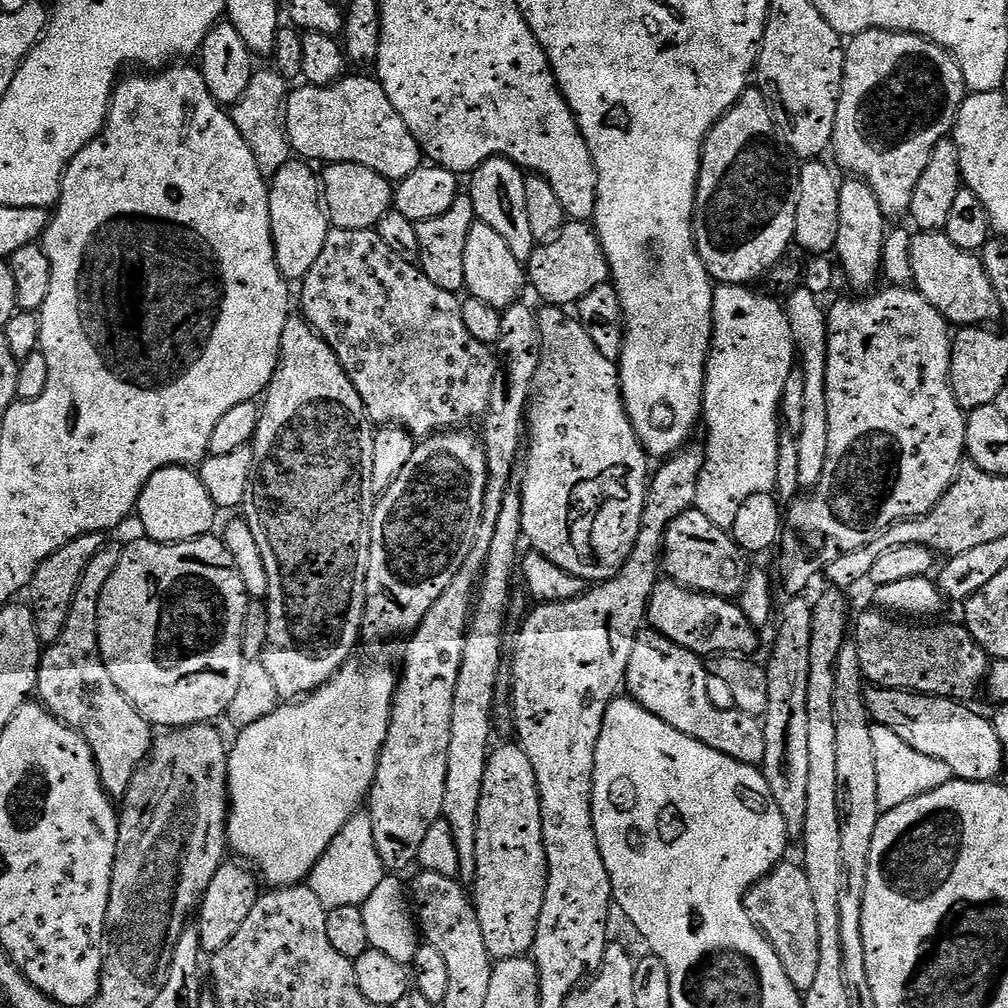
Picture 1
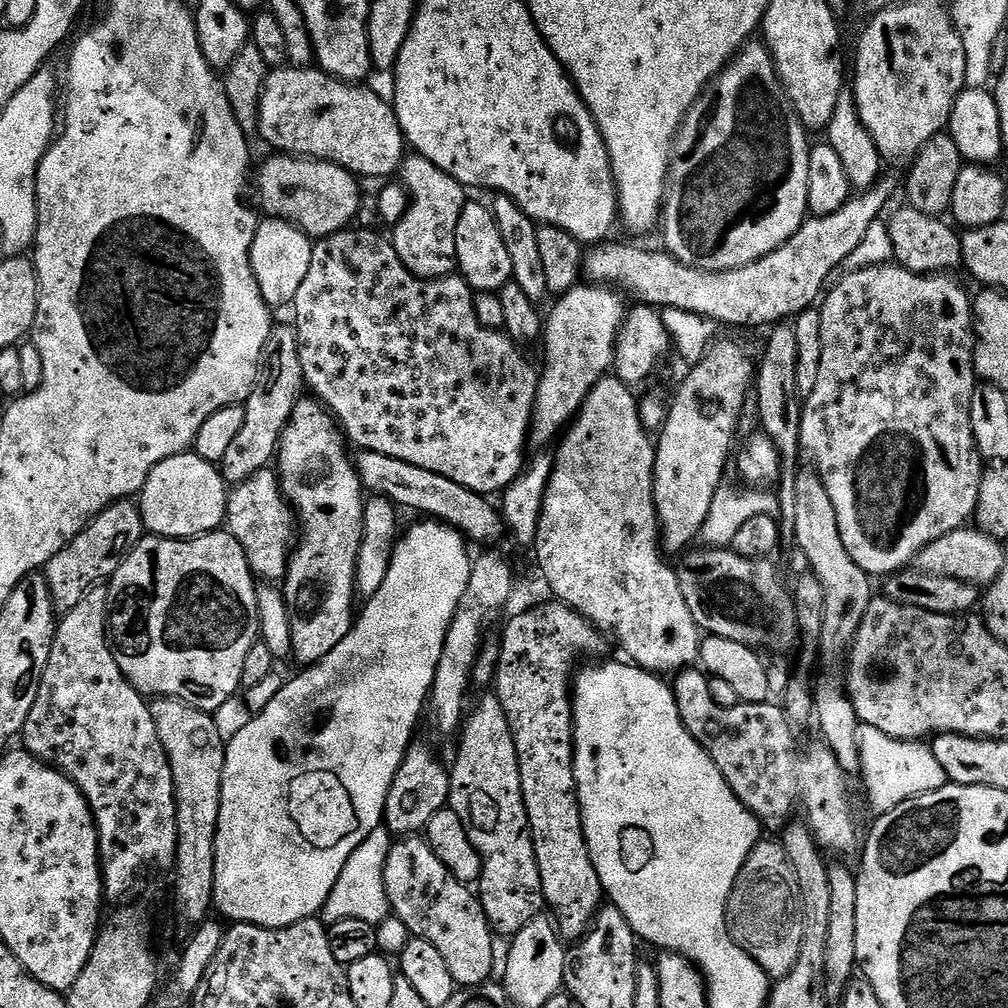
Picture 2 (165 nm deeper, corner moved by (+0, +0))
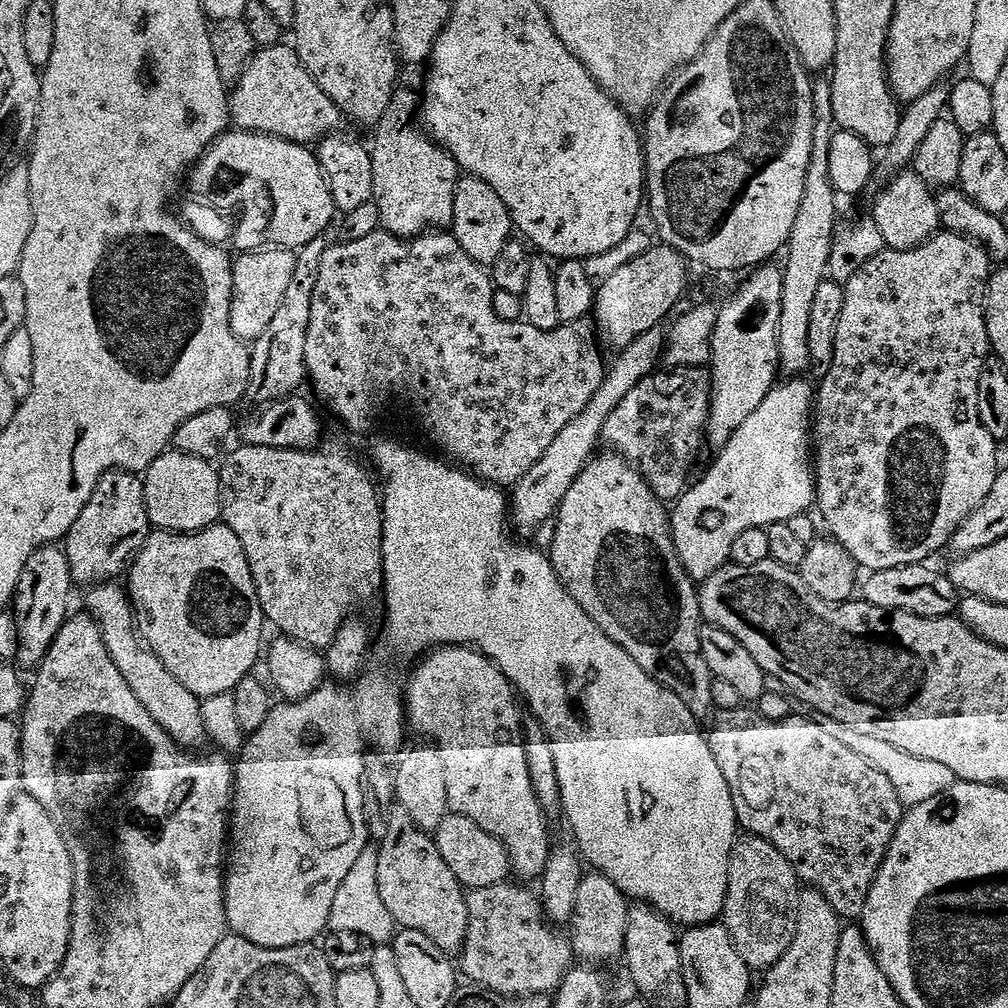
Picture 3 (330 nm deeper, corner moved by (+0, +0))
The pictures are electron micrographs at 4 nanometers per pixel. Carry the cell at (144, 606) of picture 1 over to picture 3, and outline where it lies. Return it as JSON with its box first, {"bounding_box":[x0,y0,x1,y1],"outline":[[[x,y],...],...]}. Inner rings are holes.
{"bounding_box":[126,522,266,698],"outline":[[[217,522],[210,528],[203,528],[201,532],[191,534],[177,534],[163,530],[153,531],[149,535],[147,542],[136,553],[130,565],[130,571],[127,573],[127,580],[126,591],[132,606],[132,615],[138,621],[139,635],[146,641],[150,651],[164,663],[166,670],[170,670],[170,674],[174,674],[174,678],[178,678],[178,682],[182,682],[182,686],[186,686],[186,690],[190,690],[198,698],[226,696],[235,692],[237,686],[253,671],[252,667],[255,666],[256,659],[259,656],[261,659],[260,631],[266,628],[266,621],[264,612],[260,609],[260,603],[256,597],[256,587],[254,586],[254,578],[250,574],[248,559],[242,550],[242,542],[238,542],[238,536],[234,534],[234,530],[230,530],[228,525],[223,522]]]}

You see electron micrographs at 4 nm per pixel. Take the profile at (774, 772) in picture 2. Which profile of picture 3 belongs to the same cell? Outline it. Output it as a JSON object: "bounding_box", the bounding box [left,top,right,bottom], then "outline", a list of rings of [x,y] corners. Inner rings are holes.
{"bounding_box":[706,710,906,921],"outline":[[[737,710],[721,715],[720,721],[713,726],[712,733],[709,731],[706,736],[710,750],[714,754],[714,762],[718,762],[718,770],[722,770],[722,778],[726,778],[726,782],[730,786],[737,825],[747,835],[757,836],[775,846],[794,866],[798,879],[809,889],[820,892],[822,898],[826,898],[826,902],[830,902],[830,906],[839,914],[841,921],[859,921],[866,910],[866,900],[874,886],[874,878],[878,878],[878,870],[890,850],[890,842],[894,842],[894,834],[906,811],[903,802],[898,798],[898,793],[894,791],[894,786],[890,783],[890,778],[886,778],[886,774],[882,774],[874,766],[870,766],[870,762],[866,762],[866,758],[858,758],[858,754],[854,754],[854,750],[842,746],[842,742],[837,742],[829,732],[822,730],[822,726],[815,719],[803,720],[797,714],[791,714],[784,720],[770,721],[755,711],[744,711]]]}

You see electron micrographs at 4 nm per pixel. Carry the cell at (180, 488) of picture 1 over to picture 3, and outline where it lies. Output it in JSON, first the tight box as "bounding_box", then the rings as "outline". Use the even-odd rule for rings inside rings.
{"bounding_box":[143,450,222,534],"outline":[[[169,450],[143,473],[148,522],[153,529],[177,534],[201,532],[222,516],[220,474],[209,461]]]}

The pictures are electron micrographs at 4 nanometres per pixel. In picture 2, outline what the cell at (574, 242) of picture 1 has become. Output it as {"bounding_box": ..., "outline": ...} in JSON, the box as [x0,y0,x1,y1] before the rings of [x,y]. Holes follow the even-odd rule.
{"bounding_box":[582,178,895,328],"outline":[[[881,178],[876,181],[874,187],[849,198],[842,206],[842,210],[829,216],[812,216],[805,219],[803,226],[778,250],[766,254],[762,259],[754,261],[753,264],[747,264],[734,270],[704,272],[700,268],[692,268],[688,264],[680,263],[675,256],[664,250],[647,252],[646,249],[635,248],[632,244],[601,242],[585,255],[582,272],[591,283],[597,286],[615,286],[627,293],[629,297],[631,297],[630,295],[637,296],[635,299],[639,303],[651,304],[660,310],[693,312],[717,325],[733,324],[736,328],[760,328],[763,324],[775,326],[789,318],[799,316],[801,312],[813,307],[821,299],[826,285],[833,279],[832,271],[843,260],[850,259],[859,250],[860,243],[867,238],[868,231],[875,226],[876,219],[883,214],[884,207],[891,202],[895,192],[895,182]]]}

